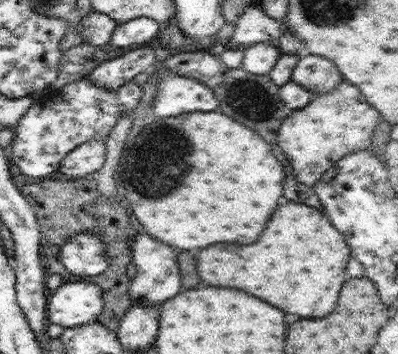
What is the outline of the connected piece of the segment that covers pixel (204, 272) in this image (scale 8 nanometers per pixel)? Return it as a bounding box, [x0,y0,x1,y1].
[198,201,350,319]

